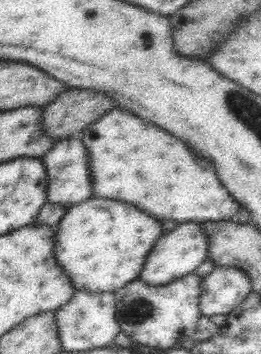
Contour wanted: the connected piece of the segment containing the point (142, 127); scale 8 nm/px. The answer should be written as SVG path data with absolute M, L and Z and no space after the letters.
M115 107L80 133L89 156L93 197L130 203L160 221L183 224L232 219L241 206L221 183L208 160L172 133L141 120L134 113Z

